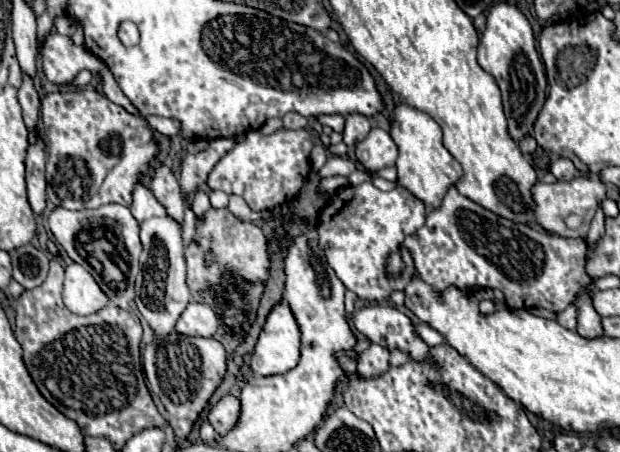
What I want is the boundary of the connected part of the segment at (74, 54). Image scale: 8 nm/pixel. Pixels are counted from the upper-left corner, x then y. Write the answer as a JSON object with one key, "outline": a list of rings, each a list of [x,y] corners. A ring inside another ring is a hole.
{"outline":[[[50,30],[48,36],[44,38],[44,44],[42,44],[42,52],[40,52],[40,56],[42,56],[42,68],[44,68],[44,74],[46,74],[46,78],[48,78],[50,82],[54,82],[54,84],[58,84],[58,86],[64,86],[64,84],[72,82],[74,76],[76,76],[82,68],[86,68],[86,70],[94,70],[94,72],[100,72],[102,82],[104,82],[104,92],[106,92],[108,96],[114,94],[114,100],[112,100],[112,102],[118,104],[118,106],[122,106],[126,112],[130,112],[130,114],[134,114],[134,116],[140,116],[140,112],[136,110],[136,106],[134,106],[134,104],[122,94],[122,90],[118,88],[114,76],[112,76],[110,70],[102,64],[102,60],[100,60],[100,58],[94,58],[94,54],[90,54],[84,46],[74,46],[72,40],[70,40],[68,36],[60,36],[56,30]]]}

